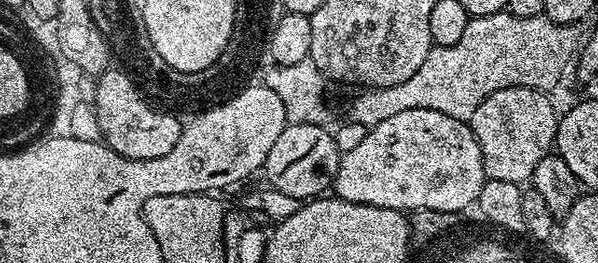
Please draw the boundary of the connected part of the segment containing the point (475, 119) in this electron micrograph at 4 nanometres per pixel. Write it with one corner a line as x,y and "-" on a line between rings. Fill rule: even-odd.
507,88
490,94
490,98
474,110
470,127
482,150
482,166
487,179
519,186
531,181
538,162
553,151
556,143
558,111
550,97
536,88

